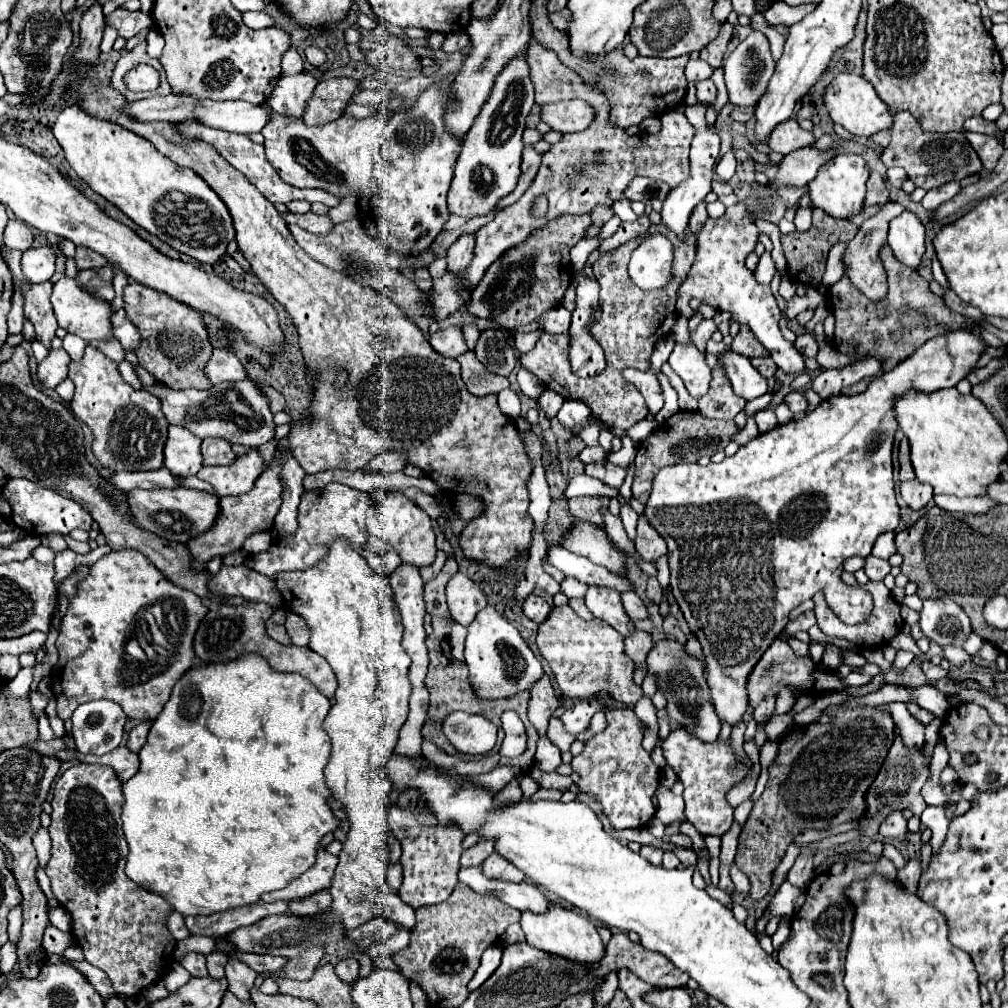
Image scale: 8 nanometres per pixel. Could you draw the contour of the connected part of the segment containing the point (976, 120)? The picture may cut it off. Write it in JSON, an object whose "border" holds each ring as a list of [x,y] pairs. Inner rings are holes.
{"border":[[[970,117],[964,123],[964,131],[974,131],[974,133],[994,133],[996,125],[990,121],[984,121],[982,117]]]}

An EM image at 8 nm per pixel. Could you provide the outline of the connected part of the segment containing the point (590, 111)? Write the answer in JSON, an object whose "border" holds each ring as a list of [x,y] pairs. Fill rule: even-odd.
{"border":[[[558,101],[542,107],[542,121],[546,121],[554,131],[560,133],[576,133],[590,127],[596,117],[596,109],[582,101]]]}

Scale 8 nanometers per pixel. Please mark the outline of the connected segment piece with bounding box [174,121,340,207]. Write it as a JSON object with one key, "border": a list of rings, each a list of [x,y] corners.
{"border":[[[178,121],[174,123],[174,127],[188,139],[198,139],[198,141],[206,141],[210,143],[232,167],[236,167],[240,173],[244,173],[244,177],[256,185],[256,189],[270,201],[270,203],[288,203],[292,199],[304,199],[308,203],[324,203],[326,207],[336,207],[340,203],[338,197],[330,195],[328,191],[322,191],[322,189],[296,189],[296,187],[290,187],[288,183],[284,183],[278,173],[274,171],[274,167],[268,163],[266,159],[265,149],[263,144],[254,143],[246,135],[230,133],[222,131],[206,125],[200,125],[200,123],[194,123],[194,121]]]}

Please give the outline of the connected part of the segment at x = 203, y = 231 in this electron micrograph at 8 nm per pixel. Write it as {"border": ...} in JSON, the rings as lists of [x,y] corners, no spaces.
{"border":[[[76,103],[60,111],[52,133],[62,145],[70,167],[90,189],[176,251],[200,263],[216,263],[226,253],[228,243],[234,241],[236,231],[226,203],[198,173],[158,153],[148,139],[118,123],[96,119]]]}

